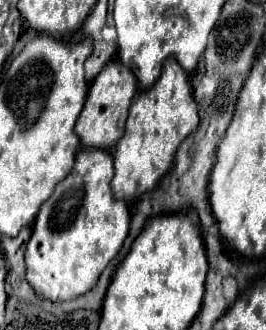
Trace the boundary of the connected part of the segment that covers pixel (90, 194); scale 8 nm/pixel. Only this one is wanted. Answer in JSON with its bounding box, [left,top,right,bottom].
[25,148,129,302]

